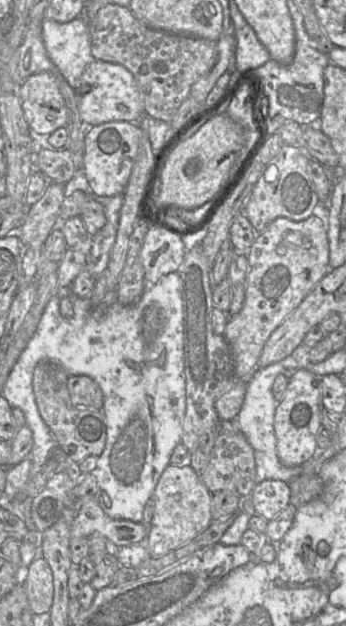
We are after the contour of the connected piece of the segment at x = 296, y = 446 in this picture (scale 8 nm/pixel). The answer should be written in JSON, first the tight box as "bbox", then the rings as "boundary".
{"bbox":[274,369,321,467],"boundary":[[[306,369],[296,370],[288,382],[284,398],[278,404],[274,429],[276,434],[276,449],[280,462],[286,467],[297,467],[309,462],[318,449],[317,439],[321,430],[321,379]]]}

